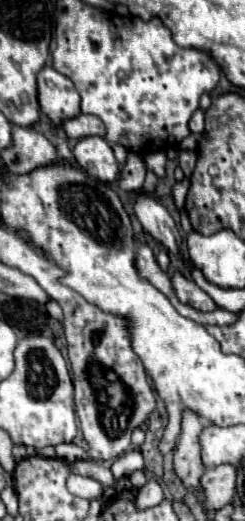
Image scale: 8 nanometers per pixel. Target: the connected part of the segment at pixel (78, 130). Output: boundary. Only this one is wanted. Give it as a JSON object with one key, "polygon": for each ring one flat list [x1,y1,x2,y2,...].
{"polygon":[[85,113,63,121,61,127,67,133,67,137,73,137,73,139,83,139,89,135,101,135,101,137,105,135,103,121,95,115,85,115]]}

